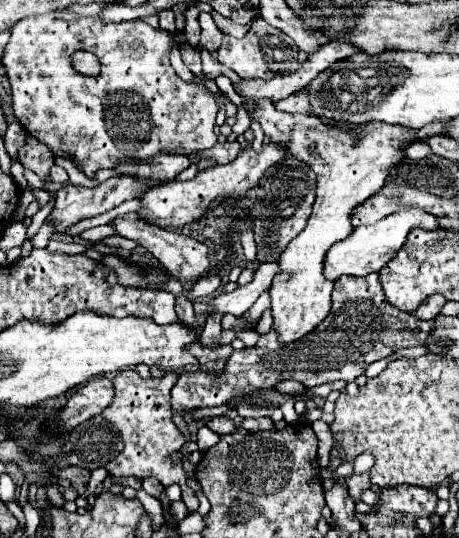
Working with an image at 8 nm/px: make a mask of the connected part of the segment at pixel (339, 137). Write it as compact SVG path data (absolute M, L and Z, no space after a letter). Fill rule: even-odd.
M255 99L255 103L257 109L251 117L261 123L263 133L269 139L287 139L291 155L309 163L317 175L317 199L313 203L313 213L305 229L283 251L279 259L281 271L275 275L271 285L273 327L279 331L279 339L289 343L313 331L329 315L335 281L327 279L323 273L325 255L337 241L347 239L355 231L351 225L353 211L383 187L389 175L389 167L403 159L403 147L419 137L441 135L443 123L429 123L427 127L421 127L421 131L409 131L389 123L369 123L363 125L363 133L355 135L323 125L317 117L311 115L291 115L277 111L271 99Z

